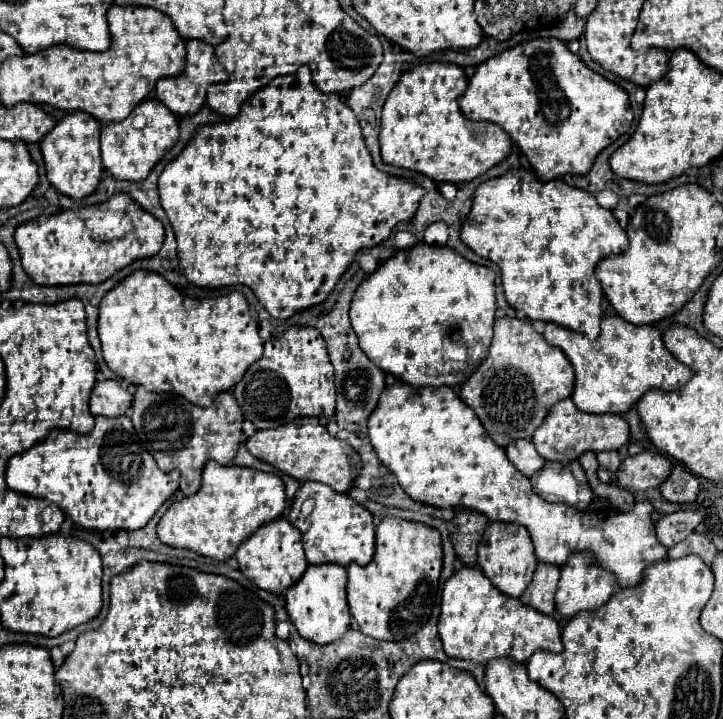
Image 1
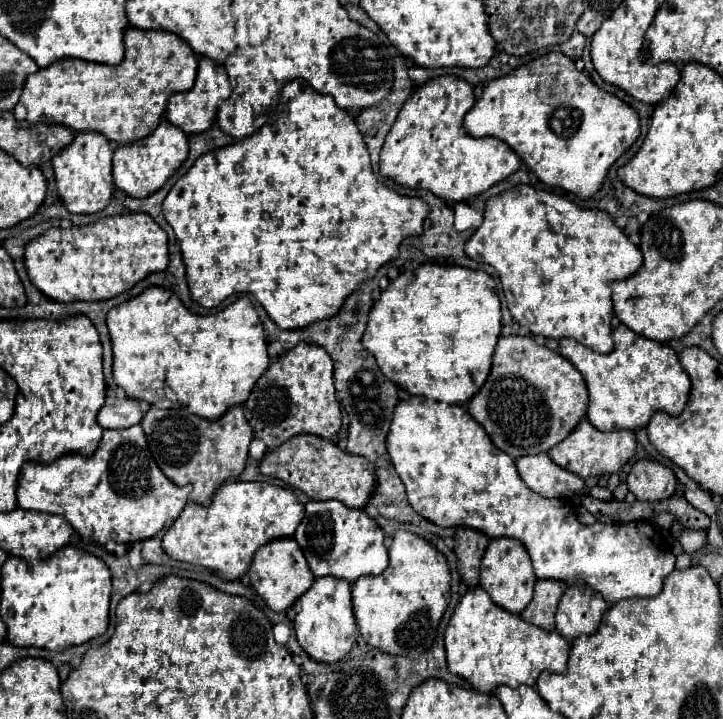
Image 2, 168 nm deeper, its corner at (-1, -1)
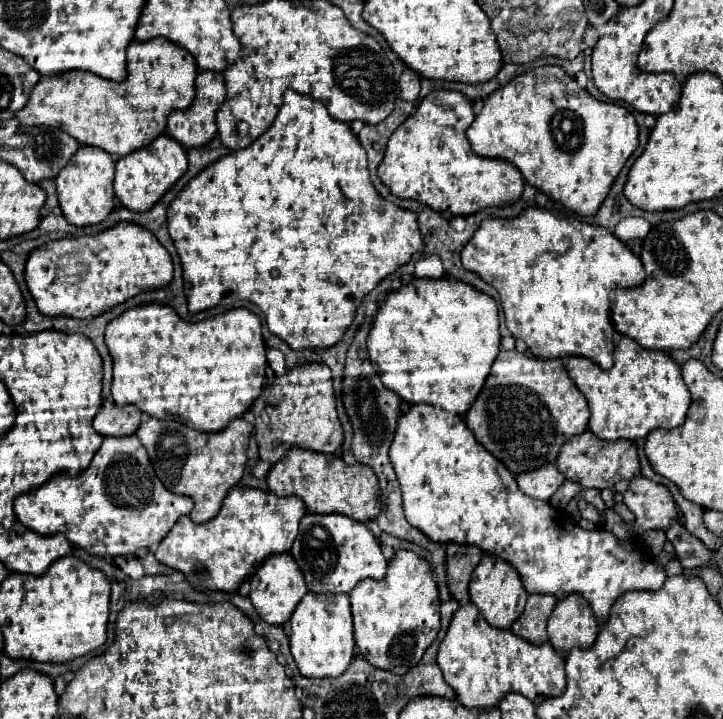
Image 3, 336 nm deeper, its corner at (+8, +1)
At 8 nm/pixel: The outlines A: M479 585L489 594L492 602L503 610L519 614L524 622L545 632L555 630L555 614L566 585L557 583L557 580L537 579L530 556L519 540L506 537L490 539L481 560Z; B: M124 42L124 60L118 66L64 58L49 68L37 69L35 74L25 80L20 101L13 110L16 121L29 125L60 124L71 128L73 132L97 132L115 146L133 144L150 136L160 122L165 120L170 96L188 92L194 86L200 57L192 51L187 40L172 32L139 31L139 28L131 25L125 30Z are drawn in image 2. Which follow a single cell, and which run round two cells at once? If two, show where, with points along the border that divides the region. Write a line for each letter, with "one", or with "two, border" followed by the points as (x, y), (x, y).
A: two, border (537, 579), (530, 601), (519, 614)
B: one

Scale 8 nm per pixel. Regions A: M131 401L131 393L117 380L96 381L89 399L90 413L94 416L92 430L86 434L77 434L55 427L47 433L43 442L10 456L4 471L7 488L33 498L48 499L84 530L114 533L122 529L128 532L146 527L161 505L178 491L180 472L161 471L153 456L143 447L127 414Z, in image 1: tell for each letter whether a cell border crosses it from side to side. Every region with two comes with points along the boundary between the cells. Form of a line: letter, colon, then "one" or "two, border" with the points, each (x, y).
A: two, border (126, 413), (115, 416), (102, 416), (100, 414), (94, 416)

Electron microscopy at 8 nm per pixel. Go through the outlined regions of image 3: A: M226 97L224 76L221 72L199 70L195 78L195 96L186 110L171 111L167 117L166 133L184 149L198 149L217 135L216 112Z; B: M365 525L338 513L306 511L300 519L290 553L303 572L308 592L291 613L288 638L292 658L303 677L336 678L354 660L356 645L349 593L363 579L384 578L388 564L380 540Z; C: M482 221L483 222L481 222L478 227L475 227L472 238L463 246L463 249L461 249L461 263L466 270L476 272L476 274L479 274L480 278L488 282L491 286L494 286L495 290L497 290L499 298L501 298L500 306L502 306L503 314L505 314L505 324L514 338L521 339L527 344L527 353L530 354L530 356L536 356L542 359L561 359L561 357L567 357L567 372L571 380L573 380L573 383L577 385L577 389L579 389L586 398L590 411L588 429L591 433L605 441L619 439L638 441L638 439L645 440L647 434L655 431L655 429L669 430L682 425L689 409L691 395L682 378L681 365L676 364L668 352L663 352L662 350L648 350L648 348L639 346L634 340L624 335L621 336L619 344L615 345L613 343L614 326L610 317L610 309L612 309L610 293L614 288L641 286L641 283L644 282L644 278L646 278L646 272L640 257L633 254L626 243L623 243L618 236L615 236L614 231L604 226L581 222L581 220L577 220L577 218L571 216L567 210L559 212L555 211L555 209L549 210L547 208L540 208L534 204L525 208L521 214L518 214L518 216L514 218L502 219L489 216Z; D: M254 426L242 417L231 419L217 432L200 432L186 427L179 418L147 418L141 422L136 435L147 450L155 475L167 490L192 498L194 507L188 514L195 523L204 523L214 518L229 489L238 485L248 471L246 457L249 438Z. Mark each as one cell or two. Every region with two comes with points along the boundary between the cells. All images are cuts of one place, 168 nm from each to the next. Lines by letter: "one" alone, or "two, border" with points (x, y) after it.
A: one
B: two, border (308, 591), (327, 594), (341, 592), (348, 595)
C: two, border (616, 345), (611, 350), (613, 363), (606, 369), (583, 355), (572, 354), (567, 357)
D: one

